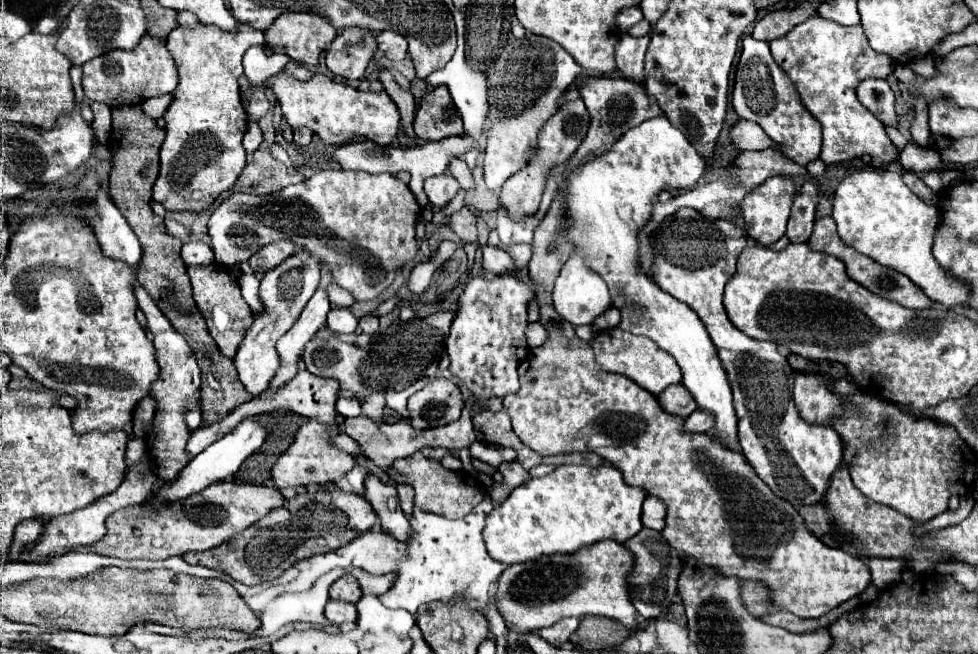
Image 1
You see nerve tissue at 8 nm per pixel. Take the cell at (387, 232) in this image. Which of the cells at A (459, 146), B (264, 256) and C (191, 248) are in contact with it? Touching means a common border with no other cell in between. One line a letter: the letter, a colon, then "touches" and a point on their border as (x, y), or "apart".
A: touches (368, 172)
B: touches (274, 242)
C: touches (213, 254)

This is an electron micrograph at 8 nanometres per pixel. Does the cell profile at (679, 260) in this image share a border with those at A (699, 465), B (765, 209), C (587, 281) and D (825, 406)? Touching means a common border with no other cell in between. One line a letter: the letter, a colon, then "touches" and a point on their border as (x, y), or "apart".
A: touches (766, 483)
B: touches (746, 235)
C: apart
D: touches (798, 409)

